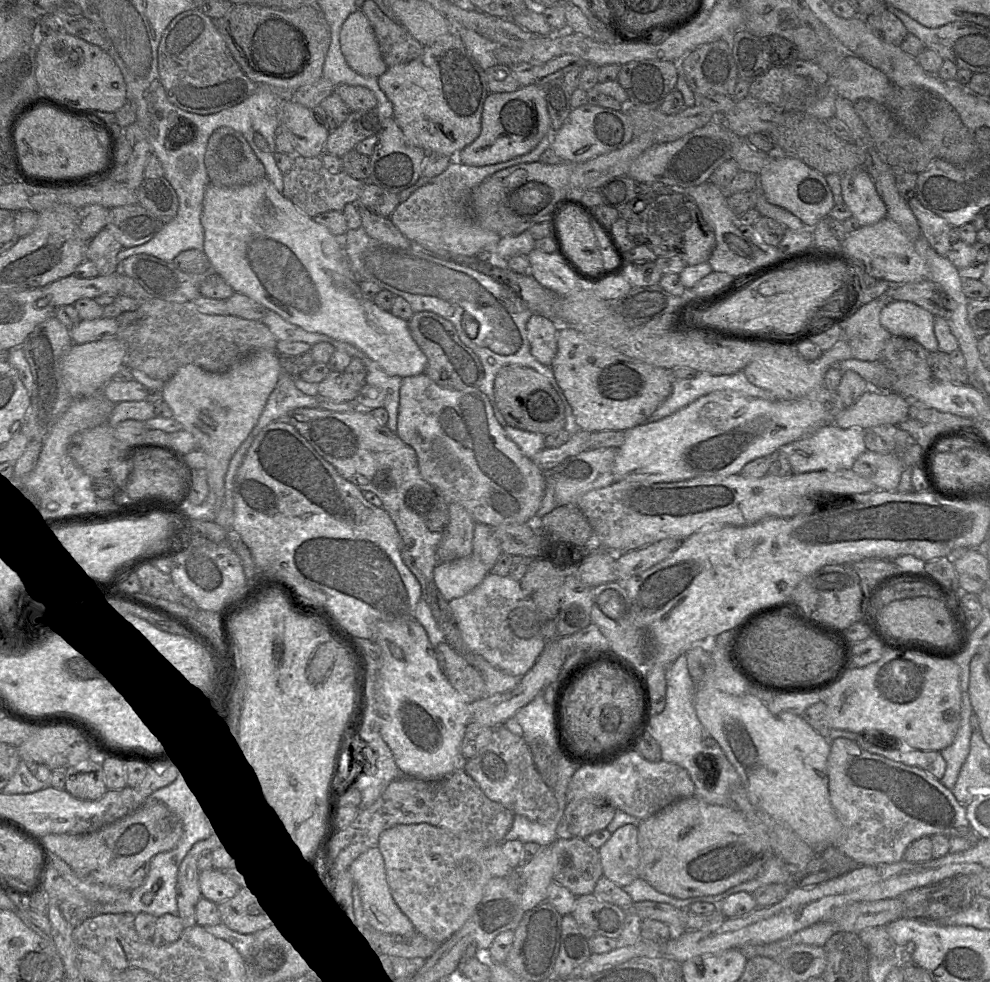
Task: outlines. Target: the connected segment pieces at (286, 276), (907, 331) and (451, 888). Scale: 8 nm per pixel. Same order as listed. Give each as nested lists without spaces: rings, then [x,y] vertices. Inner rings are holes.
[[[266,176],[250,184],[237,187],[219,187],[209,184],[204,195],[201,224],[204,231],[202,251],[209,259],[212,271],[221,275],[235,292],[251,297],[256,302],[261,303],[269,310],[278,314],[287,322],[295,324],[308,332],[325,334],[336,340],[350,343],[361,350],[371,360],[378,363],[381,369],[388,375],[406,378],[425,372],[427,358],[412,338],[408,321],[392,315],[389,311],[382,310],[373,301],[366,298],[360,290],[359,281],[351,270],[350,262],[342,245],[343,236],[334,236],[325,226],[316,223],[312,217],[300,211],[275,188]]]
[[[892,300],[880,312],[881,325],[895,336],[914,339],[927,351],[939,351],[934,333],[934,315],[907,301]]]
[[[428,823],[399,824],[381,833],[378,848],[383,856],[391,895],[413,924],[416,933],[441,944],[468,921],[482,899],[487,882],[492,878],[481,858],[483,847],[486,846],[463,840],[445,828]]]

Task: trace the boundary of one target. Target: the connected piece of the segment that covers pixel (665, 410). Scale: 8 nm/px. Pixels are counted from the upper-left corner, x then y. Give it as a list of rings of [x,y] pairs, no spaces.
[[[743,371],[730,375],[699,372],[691,379],[673,378],[670,396],[655,410],[647,422],[656,422],[715,391],[734,391],[752,398],[776,401],[776,396],[751,384]]]

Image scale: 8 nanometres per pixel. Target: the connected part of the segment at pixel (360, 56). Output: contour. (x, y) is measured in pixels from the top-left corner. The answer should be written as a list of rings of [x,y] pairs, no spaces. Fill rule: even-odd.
[[[361,9],[351,13],[344,22],[340,45],[348,65],[358,74],[378,78],[387,70],[373,27]]]

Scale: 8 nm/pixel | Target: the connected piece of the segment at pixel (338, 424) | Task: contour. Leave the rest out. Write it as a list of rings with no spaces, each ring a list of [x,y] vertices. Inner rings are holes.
[[[297,408],[286,417],[289,422],[303,436],[314,450],[347,481],[354,484],[362,492],[373,492],[382,501],[382,508],[389,514],[401,537],[401,556],[405,565],[418,580],[422,598],[428,603],[432,614],[438,623],[444,638],[454,650],[460,654],[467,650],[456,619],[449,606],[449,602],[442,596],[434,581],[434,569],[438,564],[437,548],[443,532],[448,525],[449,504],[440,491],[425,481],[418,468],[418,459],[415,450],[404,443],[396,433],[386,426],[381,426],[369,414],[369,410],[357,408],[350,412],[332,412],[321,408]]]

